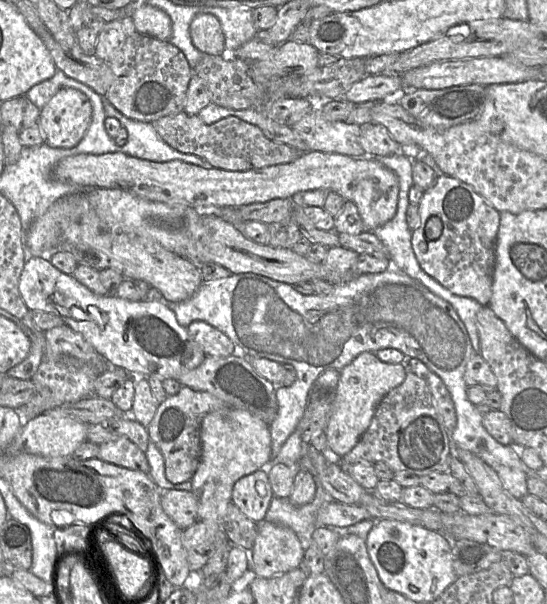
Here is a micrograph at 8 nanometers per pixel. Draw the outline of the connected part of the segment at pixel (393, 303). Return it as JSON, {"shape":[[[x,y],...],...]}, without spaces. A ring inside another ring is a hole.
{"shape":[[[400,152],[388,156],[374,157],[385,167],[394,171],[399,180],[398,206],[395,216],[377,227],[372,232],[385,245],[388,258],[392,267],[381,273],[367,273],[355,275],[341,283],[334,285],[334,291],[328,295],[303,295],[297,292],[292,285],[272,280],[268,277],[254,273],[231,274],[227,278],[203,281],[198,290],[188,299],[181,302],[165,302],[175,313],[177,322],[187,328],[191,322],[200,320],[207,322],[227,335],[236,345],[236,352],[244,356],[266,358],[281,364],[290,364],[296,371],[296,379],[288,387],[276,387],[278,412],[274,421],[269,425],[270,433],[274,438],[274,449],[271,452],[272,464],[283,463],[291,468],[306,469],[314,477],[316,494],[312,502],[298,506],[289,498],[273,497],[265,520],[271,523],[286,526],[292,529],[301,541],[305,551],[312,543],[312,534],[316,530],[317,516],[320,508],[332,502],[332,497],[323,488],[315,468],[309,457],[308,449],[311,444],[302,441],[300,433],[290,436],[298,422],[304,415],[309,400],[310,392],[316,379],[329,369],[340,370],[348,365],[362,352],[376,353],[386,348],[398,349],[407,358],[417,358],[422,361],[430,371],[437,374],[446,385],[453,399],[457,425],[451,433],[452,445],[456,448],[468,450],[499,475],[504,487],[515,498],[521,500],[528,492],[527,474],[523,470],[521,446],[502,445],[495,440],[486,430],[482,416],[468,398],[467,384],[464,379],[466,366],[475,354],[480,354],[480,338],[476,325],[477,313],[483,307],[473,298],[458,296],[442,286],[437,280],[428,275],[420,266],[412,248],[412,232],[406,221],[409,202],[409,190],[413,186],[412,164],[413,161]]]}

